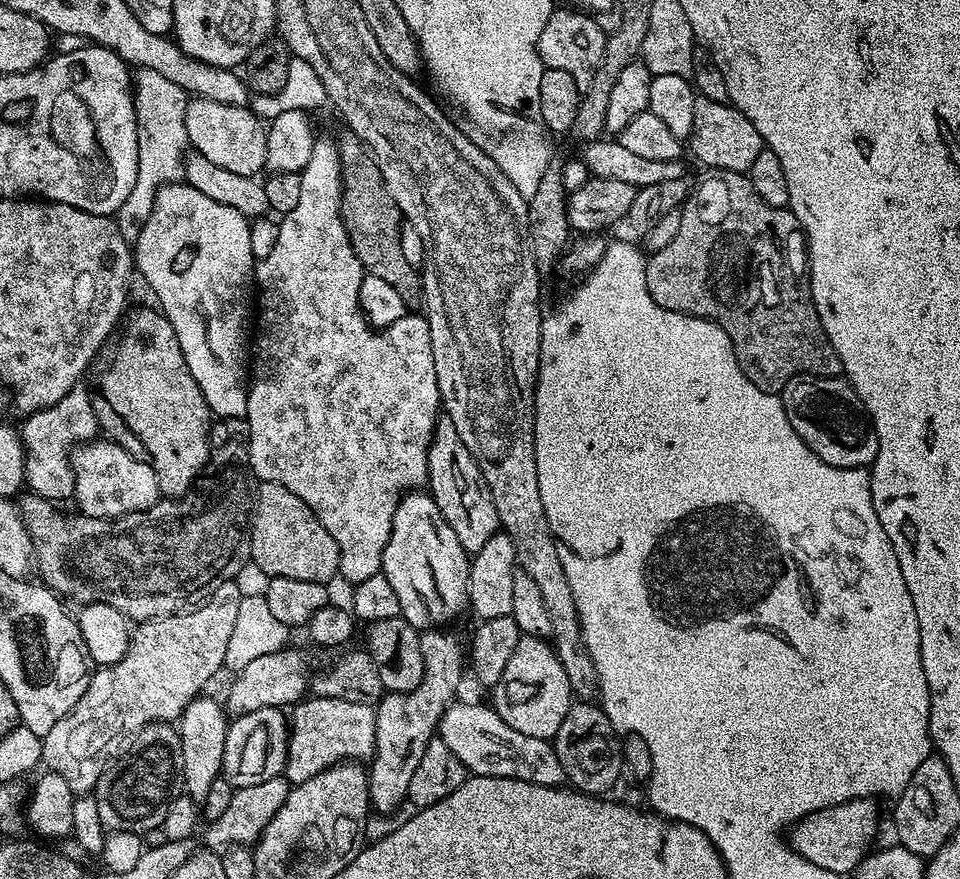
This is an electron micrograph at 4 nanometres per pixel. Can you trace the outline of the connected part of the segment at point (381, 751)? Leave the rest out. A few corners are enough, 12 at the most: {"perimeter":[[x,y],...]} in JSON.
{"perimeter":[[452,630],[420,632],[422,682],[376,710],[368,798],[380,814],[410,778],[466,676]]}

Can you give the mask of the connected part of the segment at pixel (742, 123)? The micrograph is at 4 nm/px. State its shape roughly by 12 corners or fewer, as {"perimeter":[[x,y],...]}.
{"perimeter":[[697,95],[692,152],[747,173],[766,147],[731,102]]}

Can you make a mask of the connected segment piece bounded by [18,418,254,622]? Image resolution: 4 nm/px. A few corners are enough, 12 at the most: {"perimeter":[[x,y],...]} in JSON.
{"perimeter":[[247,419],[192,489],[110,520],[21,495],[39,579],[132,622],[252,555]]}

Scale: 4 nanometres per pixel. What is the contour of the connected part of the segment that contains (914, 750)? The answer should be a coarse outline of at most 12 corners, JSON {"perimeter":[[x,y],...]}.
{"perimeter":[[624,240],[540,321],[538,494],[648,800],[899,797],[914,598]]}

